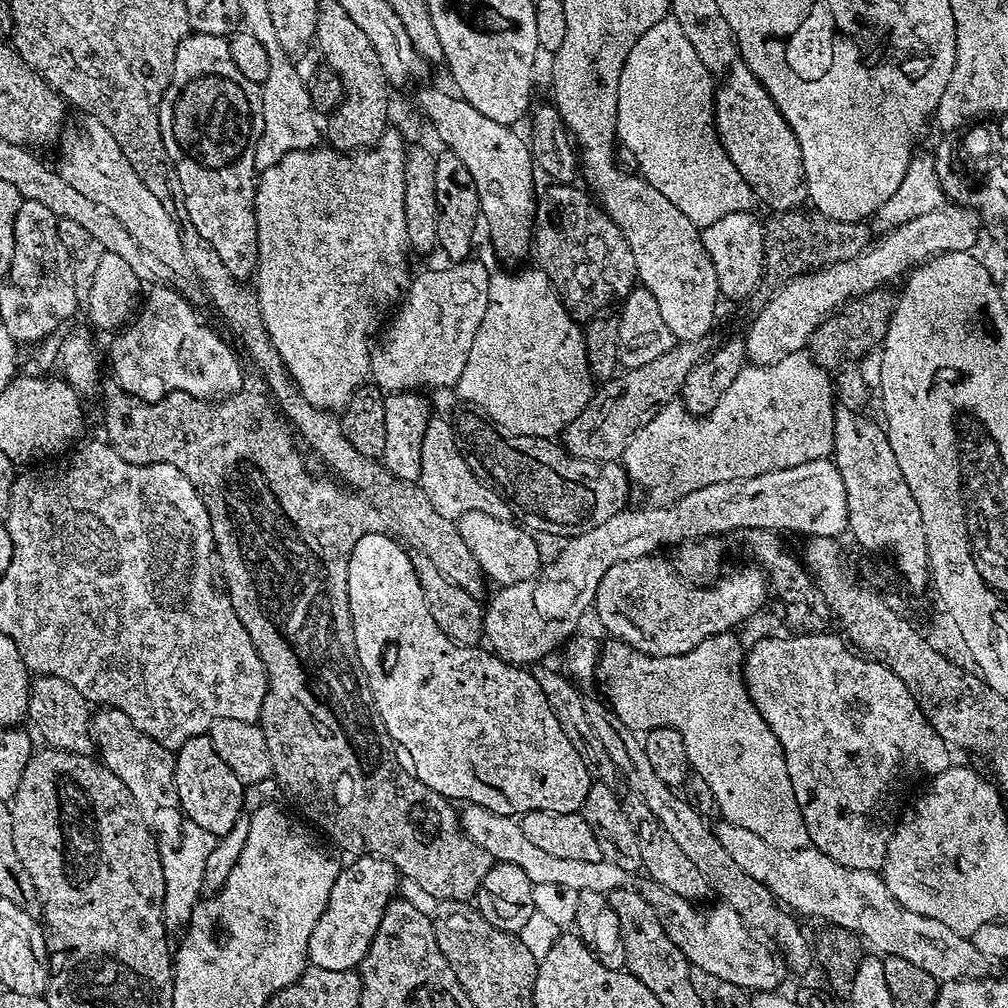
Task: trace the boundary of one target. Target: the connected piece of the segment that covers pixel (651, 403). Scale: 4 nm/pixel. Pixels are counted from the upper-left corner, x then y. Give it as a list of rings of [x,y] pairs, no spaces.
[[[706,335],[700,340],[678,342],[666,350],[662,358],[654,358],[654,362],[646,362],[646,366],[621,371],[613,375],[611,380],[603,381],[594,391],[591,408],[568,429],[568,447],[578,456],[587,456],[589,459],[611,457],[619,461],[630,438],[634,438],[641,426],[650,422],[650,418],[665,404],[677,399],[682,382],[686,382],[686,374],[690,374],[696,363],[712,351],[712,339],[711,335]]]

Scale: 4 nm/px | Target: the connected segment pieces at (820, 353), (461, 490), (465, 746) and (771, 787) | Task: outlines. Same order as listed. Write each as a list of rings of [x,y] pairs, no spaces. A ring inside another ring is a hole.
[[[888,290],[867,292],[848,301],[835,314],[829,315],[816,327],[810,339],[810,352],[821,369],[836,370],[845,362],[856,362],[884,343],[884,335],[896,308],[894,296]]]
[[[429,419],[428,425],[424,430],[424,437],[420,446],[420,479],[418,486],[426,494],[426,502],[430,502],[430,506],[434,506],[434,510],[438,514],[442,514],[453,522],[459,521],[460,517],[467,512],[481,512],[482,514],[488,514],[490,518],[498,520],[509,519],[510,509],[508,503],[499,494],[493,492],[483,480],[478,479],[472,473],[467,461],[462,458],[462,454],[456,445],[456,436],[452,432],[452,425],[447,419]]]
[[[387,531],[361,532],[358,542],[354,542],[354,550],[348,556],[348,618],[352,622],[352,645],[356,647],[356,663],[362,673],[367,693],[371,697],[371,705],[375,715],[378,717],[387,739],[401,753],[404,751],[408,755],[409,762],[407,760],[407,763],[410,765],[412,775],[417,780],[421,780],[427,788],[437,791],[440,796],[445,796],[451,802],[477,804],[494,814],[513,818],[519,818],[525,812],[580,811],[580,807],[586,802],[586,794],[594,780],[589,776],[586,766],[582,766],[582,758],[578,758],[574,746],[570,746],[570,738],[566,738],[566,734],[562,734],[562,726],[558,726],[558,720],[554,718],[554,714],[550,714],[550,706],[536,682],[535,675],[527,667],[507,664],[506,661],[499,660],[492,655],[491,651],[485,650],[483,647],[481,647],[482,649],[463,648],[460,644],[452,644],[453,637],[438,630],[434,618],[430,618],[428,609],[424,606],[424,592],[416,577],[416,565],[413,557],[406,551],[404,545],[389,535]]]
[[[732,634],[711,636],[706,638],[706,642],[698,642],[698,646],[694,646],[694,650],[690,650],[685,656],[642,656],[639,652],[634,651],[629,644],[622,644],[618,640],[609,639],[607,641],[608,645],[605,648],[603,645],[599,649],[595,679],[604,683],[604,692],[608,695],[609,701],[607,700],[607,703],[610,705],[610,711],[625,729],[633,728],[634,731],[640,732],[639,734],[647,734],[653,728],[672,728],[673,731],[679,734],[684,743],[684,750],[688,755],[691,771],[704,779],[706,786],[714,794],[719,815],[724,815],[721,817],[727,823],[736,824],[739,828],[745,828],[753,832],[758,838],[765,840],[771,848],[777,850],[799,850],[809,843],[808,831],[804,829],[802,814],[798,810],[798,802],[794,798],[794,790],[790,786],[790,778],[786,774],[784,751],[778,742],[778,738],[774,738],[770,726],[766,726],[762,716],[756,712],[756,707],[746,690],[744,685],[744,658],[746,652],[743,647],[740,649],[740,644],[734,637],[735,635]]]

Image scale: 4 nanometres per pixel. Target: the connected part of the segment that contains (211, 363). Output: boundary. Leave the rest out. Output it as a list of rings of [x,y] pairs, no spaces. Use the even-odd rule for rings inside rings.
[[[160,284],[143,297],[134,319],[117,335],[112,344],[108,360],[112,363],[112,376],[115,383],[130,396],[140,400],[155,402],[162,400],[172,391],[184,391],[195,398],[223,398],[245,387],[244,372],[240,369],[241,357],[228,349],[227,344],[214,332],[210,332],[197,318],[187,302],[172,288]]]

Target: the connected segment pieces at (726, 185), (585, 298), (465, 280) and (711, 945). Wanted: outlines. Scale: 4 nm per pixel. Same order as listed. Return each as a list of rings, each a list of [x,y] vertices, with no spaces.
[[[671,14],[654,22],[654,26],[634,42],[634,50],[626,54],[622,78],[618,82],[616,135],[619,143],[623,147],[625,144],[629,154],[636,159],[639,175],[644,181],[654,186],[658,194],[670,198],[670,202],[674,202],[674,206],[678,206],[678,210],[701,230],[718,222],[718,218],[726,218],[726,214],[752,212],[752,204],[757,203],[751,186],[742,174],[738,174],[738,166],[730,162],[716,133],[716,89],[714,76],[702,64],[685,31]]]
[[[575,183],[547,185],[549,188],[536,197],[536,218],[532,229],[532,247],[535,263],[552,283],[553,290],[560,297],[560,303],[572,313],[573,320],[587,322],[593,316],[603,313],[612,303],[623,302],[637,287],[638,277],[634,266],[634,254],[618,230],[618,226],[605,214],[599,203],[583,187],[576,188]]]
[[[476,258],[452,262],[447,266],[449,268],[436,268],[433,272],[411,277],[402,303],[395,309],[394,315],[375,341],[370,380],[385,393],[428,390],[424,388],[451,389],[460,381],[462,370],[466,370],[466,358],[470,358],[474,338],[482,326],[482,318],[488,305],[489,269],[483,268]]]
[[[654,883],[647,887],[643,889],[645,898],[660,917],[660,925],[674,946],[688,959],[691,967],[706,970],[706,974],[714,974],[714,978],[722,978],[722,982],[730,982],[752,994],[781,987],[780,979],[785,969],[777,953],[767,943],[759,944],[756,941],[759,939],[745,927],[739,914],[730,910],[728,904],[720,902],[717,908],[704,908],[708,906],[697,906],[693,901],[678,898]]]

